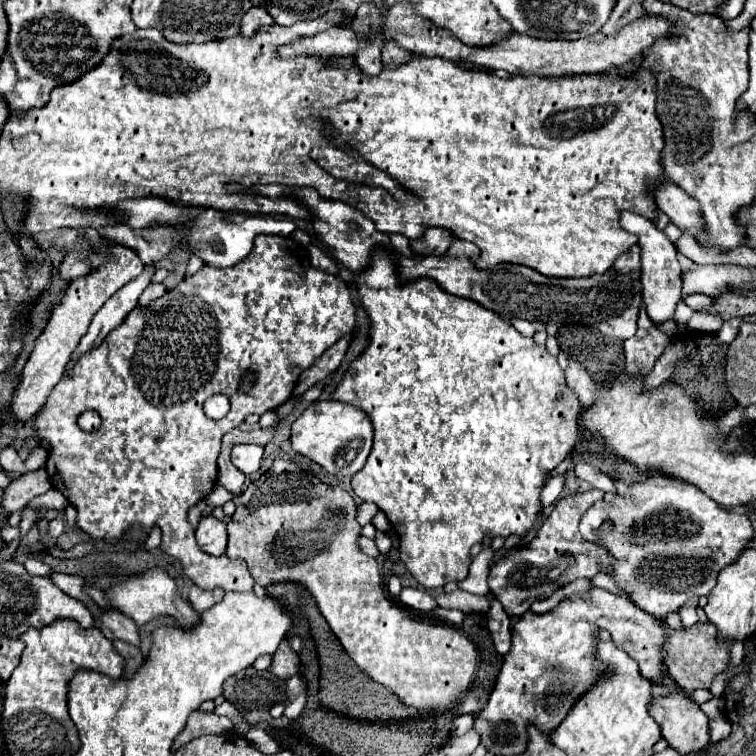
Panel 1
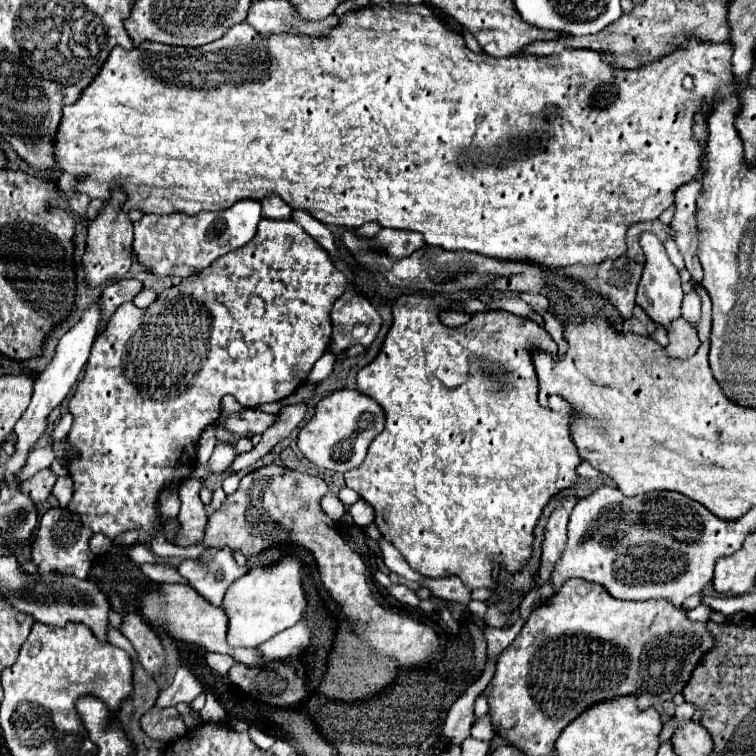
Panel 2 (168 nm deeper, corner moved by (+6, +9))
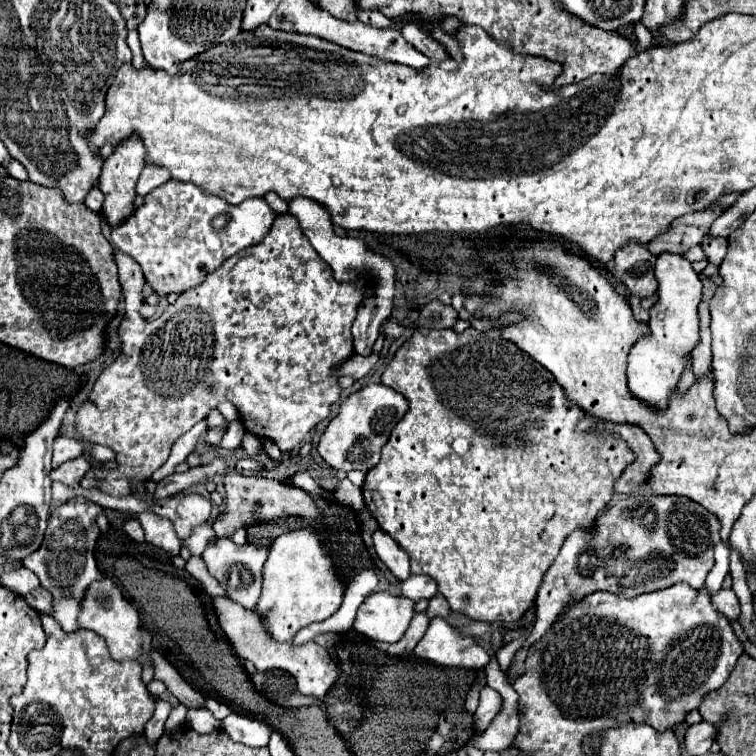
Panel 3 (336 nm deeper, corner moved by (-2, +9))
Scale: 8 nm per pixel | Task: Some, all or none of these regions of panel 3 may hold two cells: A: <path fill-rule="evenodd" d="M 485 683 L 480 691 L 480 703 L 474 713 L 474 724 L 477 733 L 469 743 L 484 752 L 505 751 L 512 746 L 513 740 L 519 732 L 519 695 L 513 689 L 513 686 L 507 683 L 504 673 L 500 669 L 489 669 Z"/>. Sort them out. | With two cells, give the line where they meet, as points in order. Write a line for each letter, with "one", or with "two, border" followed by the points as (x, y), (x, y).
A: two, border (486, 684), (491, 686), (500, 695), (501, 704), (498, 712), (486, 729), (477, 733)

